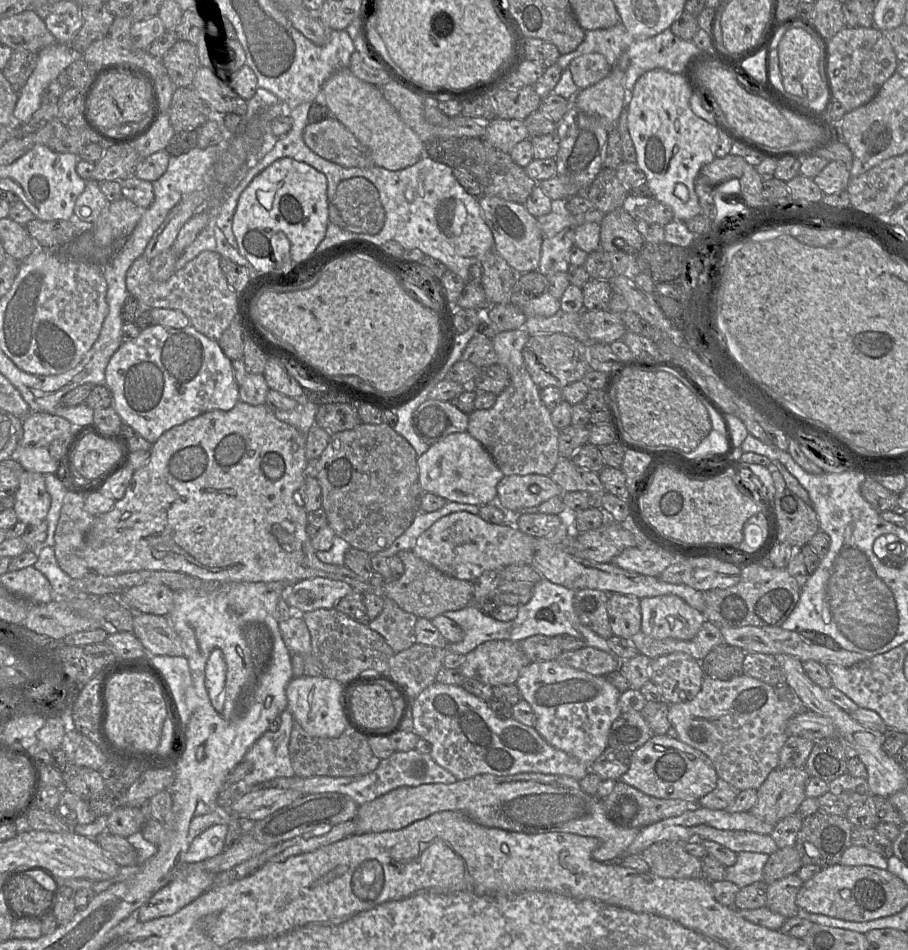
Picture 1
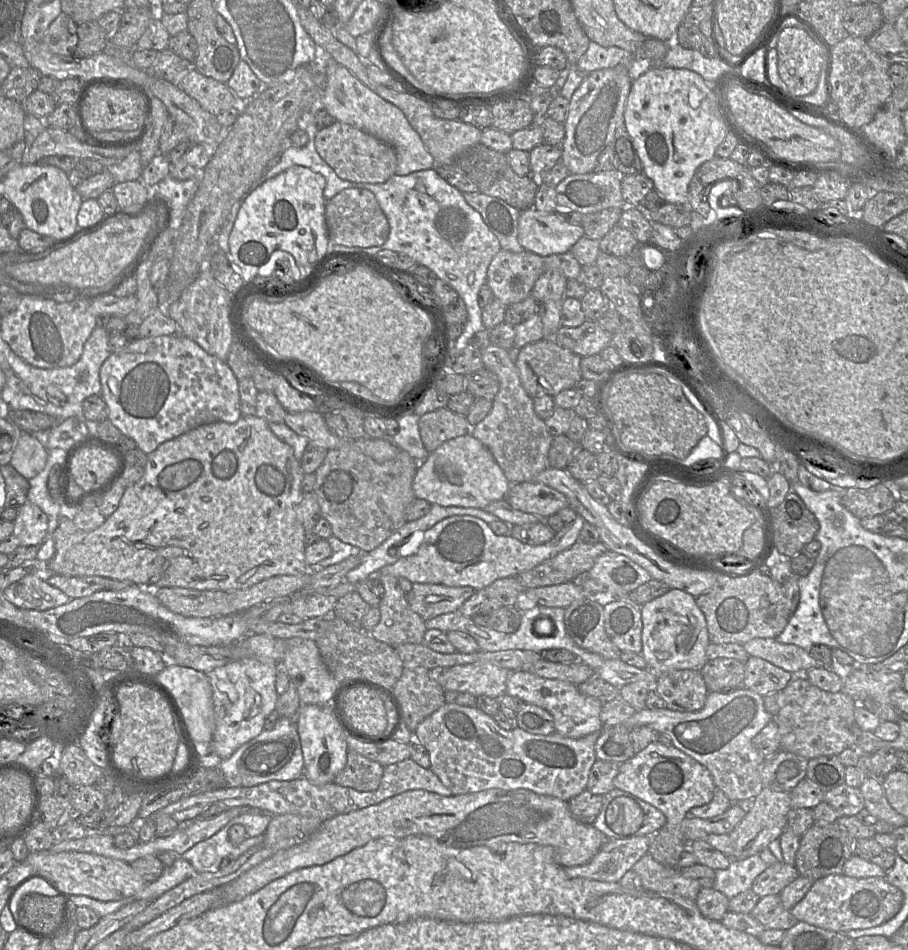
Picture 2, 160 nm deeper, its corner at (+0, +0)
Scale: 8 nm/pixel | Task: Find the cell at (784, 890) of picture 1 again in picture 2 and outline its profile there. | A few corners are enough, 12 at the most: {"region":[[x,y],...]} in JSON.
{"region":[[779,894],[760,898],[750,914],[766,929],[799,922]]}

